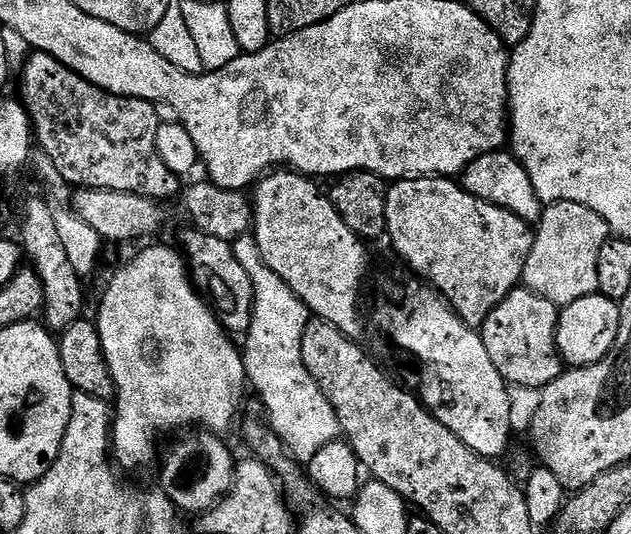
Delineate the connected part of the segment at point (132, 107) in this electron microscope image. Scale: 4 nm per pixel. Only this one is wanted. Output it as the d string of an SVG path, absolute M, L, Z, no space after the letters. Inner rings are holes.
M41 50L29 53L20 70L19 101L23 102L28 118L32 121L32 133L39 149L44 150L61 172L68 186L90 190L117 190L146 196L157 200L172 198L181 193L181 179L158 156L156 137L162 121L156 115L157 107L146 100L127 98L106 92L66 68L54 56Z

